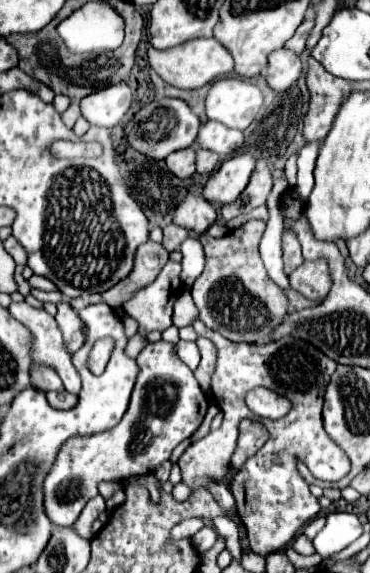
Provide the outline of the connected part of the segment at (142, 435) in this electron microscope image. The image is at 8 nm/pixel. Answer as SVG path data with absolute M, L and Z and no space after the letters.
M149 342L137 356L139 376L131 402L121 422L99 434L73 436L63 442L51 472L43 480L45 514L55 526L71 526L77 522L85 502L97 496L97 482L121 480L149 474L161 462L169 460L173 448L189 438L207 412L207 398L201 392L193 372L177 358L175 346L169 342Z

